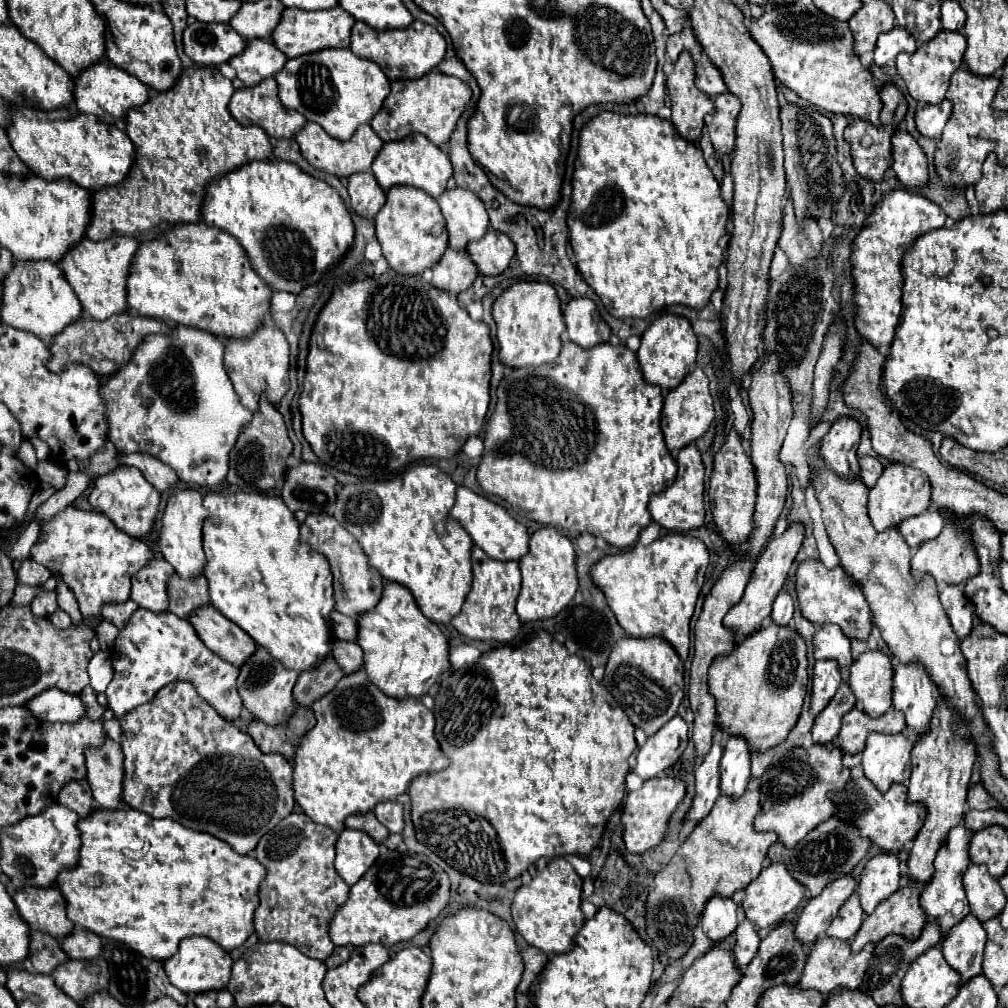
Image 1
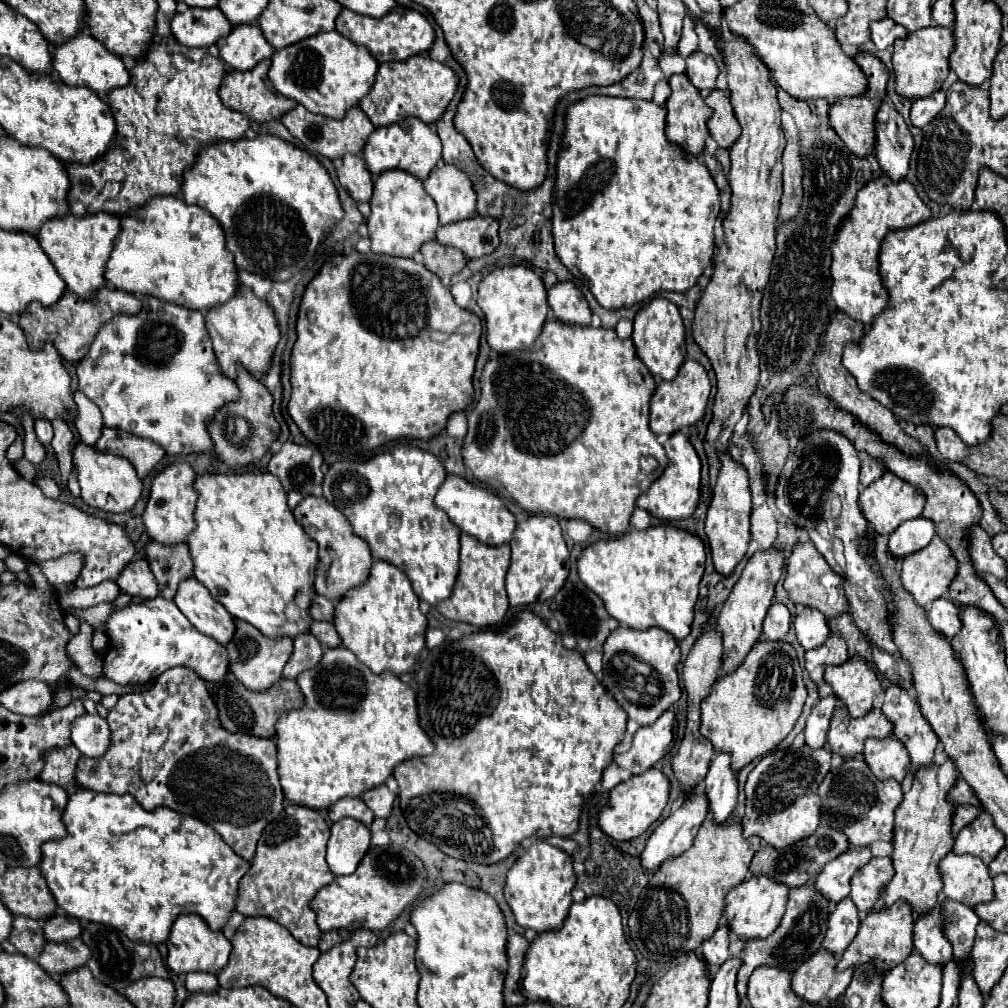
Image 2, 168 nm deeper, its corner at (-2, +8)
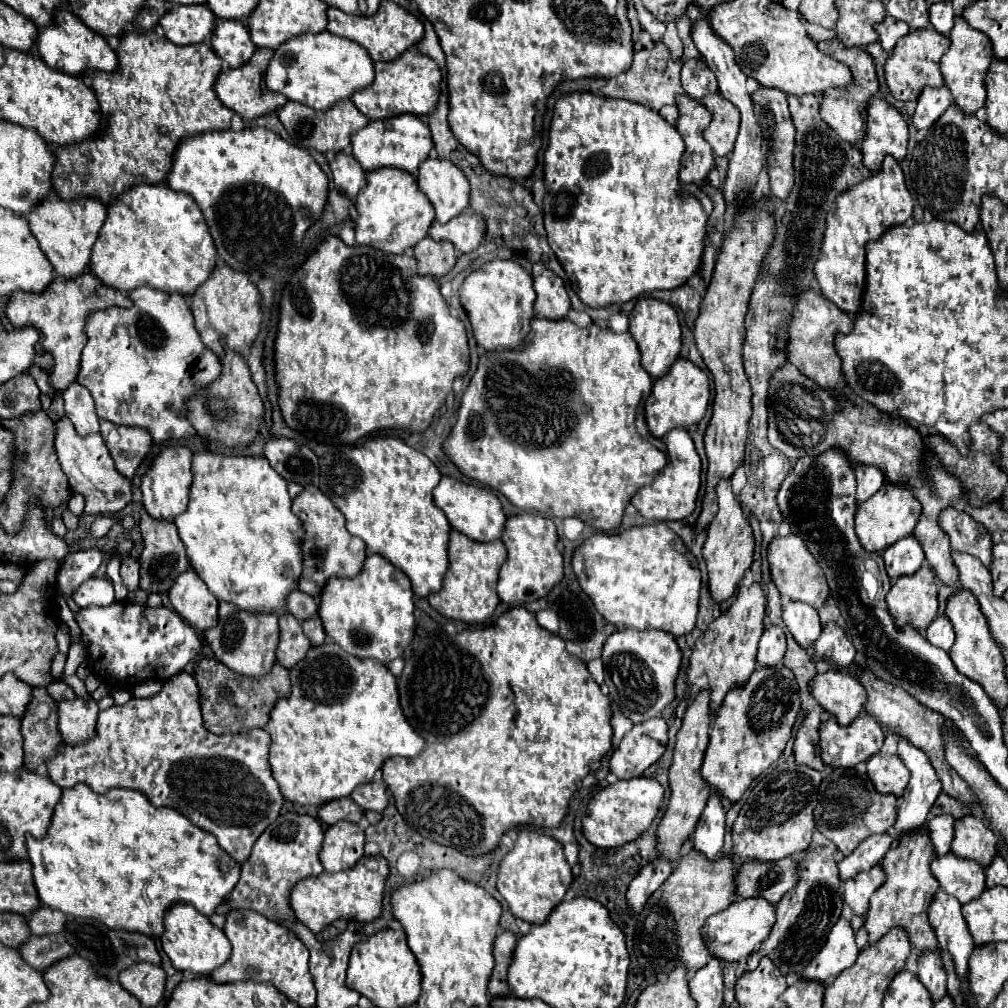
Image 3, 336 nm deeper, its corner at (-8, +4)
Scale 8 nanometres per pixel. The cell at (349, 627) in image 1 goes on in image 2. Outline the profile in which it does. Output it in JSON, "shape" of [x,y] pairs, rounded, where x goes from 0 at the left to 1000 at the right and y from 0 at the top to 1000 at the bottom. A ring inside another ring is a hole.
{"shape":[[[313,592],[310,596],[310,602],[308,602],[308,608],[313,616],[331,616],[331,598],[321,594],[321,592]]]}

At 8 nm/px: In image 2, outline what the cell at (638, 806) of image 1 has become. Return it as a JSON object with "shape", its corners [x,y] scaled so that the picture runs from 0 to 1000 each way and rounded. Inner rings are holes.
{"shape":[[[643,763],[641,767],[629,769],[627,773],[611,779],[605,785],[605,799],[595,807],[593,818],[597,820],[599,826],[603,826],[613,834],[631,832],[657,809],[663,797],[663,787],[665,787],[665,775],[655,763]]]}

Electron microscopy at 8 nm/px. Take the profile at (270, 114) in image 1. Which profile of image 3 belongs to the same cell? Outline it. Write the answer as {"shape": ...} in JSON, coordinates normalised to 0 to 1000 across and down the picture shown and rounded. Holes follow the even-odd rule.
{"shape":[[[258,47],[252,51],[252,55],[248,57],[248,63],[242,63],[240,66],[234,66],[234,68],[226,68],[226,70],[220,70],[212,82],[212,90],[216,94],[216,98],[226,106],[230,108],[232,112],[236,112],[240,118],[254,118],[258,114],[264,114],[268,110],[274,110],[278,108],[286,98],[282,94],[276,94],[272,90],[268,90],[264,84],[262,84],[262,72],[264,72],[264,66],[270,59],[272,51],[268,51],[266,47]]]}

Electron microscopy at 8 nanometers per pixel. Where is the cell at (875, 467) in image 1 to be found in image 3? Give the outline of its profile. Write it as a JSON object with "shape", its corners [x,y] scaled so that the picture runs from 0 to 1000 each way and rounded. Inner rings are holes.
{"shape":[[[847,459],[847,471],[849,471],[849,497],[855,499],[863,495],[875,481],[877,481],[877,471],[871,467],[871,463]]]}

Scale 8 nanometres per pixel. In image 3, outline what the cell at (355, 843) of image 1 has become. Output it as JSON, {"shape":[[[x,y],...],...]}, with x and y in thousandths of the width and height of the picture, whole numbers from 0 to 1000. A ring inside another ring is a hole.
{"shape":[[[335,814],[329,820],[323,822],[319,844],[315,846],[319,850],[319,860],[325,866],[343,864],[353,858],[355,852],[359,852],[359,840],[361,840],[361,824],[347,814]]]}

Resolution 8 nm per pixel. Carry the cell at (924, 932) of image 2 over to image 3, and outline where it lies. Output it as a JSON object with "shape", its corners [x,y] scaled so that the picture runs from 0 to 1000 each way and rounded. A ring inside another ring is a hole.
{"shape":[[[917,943],[911,947],[911,971],[923,981],[927,995],[938,987],[938,965],[933,953],[933,943]]]}

